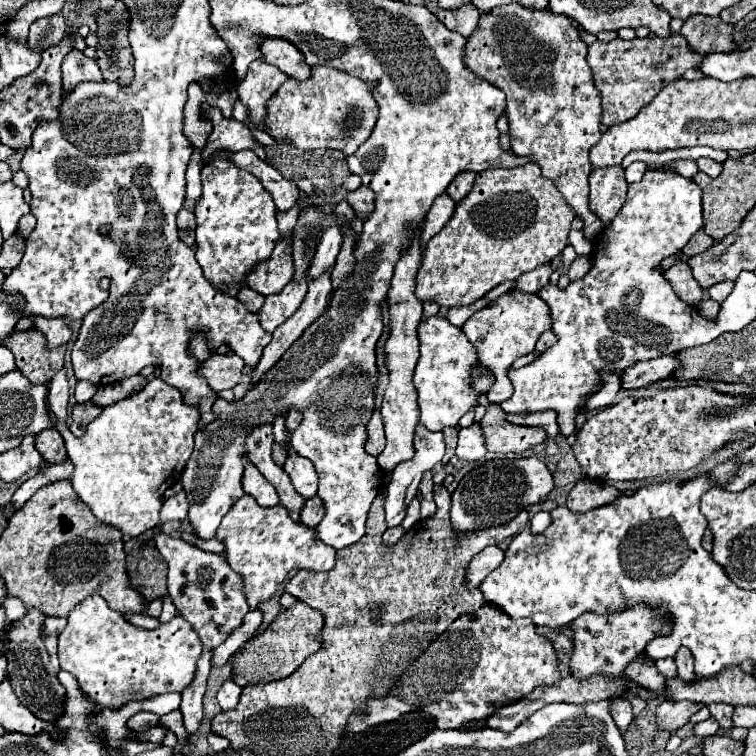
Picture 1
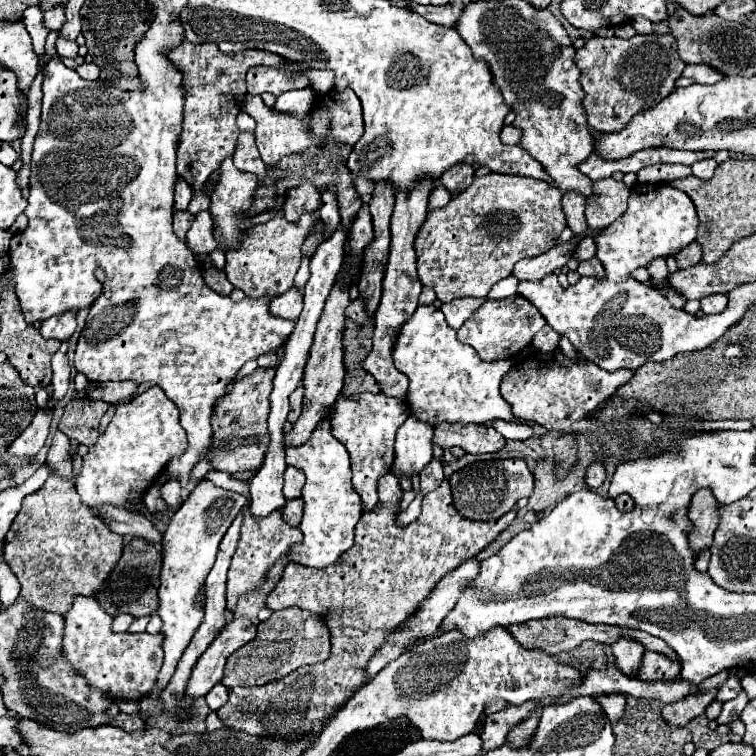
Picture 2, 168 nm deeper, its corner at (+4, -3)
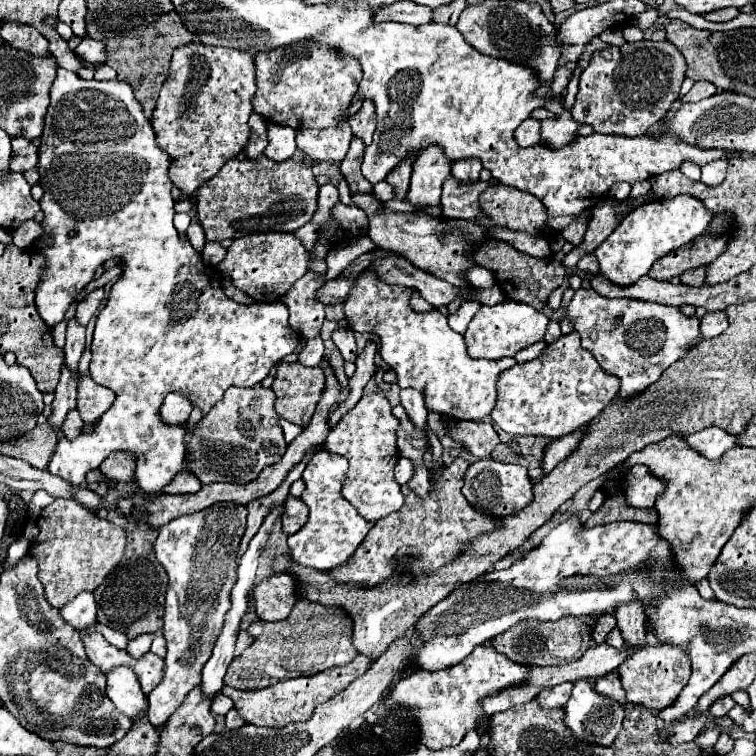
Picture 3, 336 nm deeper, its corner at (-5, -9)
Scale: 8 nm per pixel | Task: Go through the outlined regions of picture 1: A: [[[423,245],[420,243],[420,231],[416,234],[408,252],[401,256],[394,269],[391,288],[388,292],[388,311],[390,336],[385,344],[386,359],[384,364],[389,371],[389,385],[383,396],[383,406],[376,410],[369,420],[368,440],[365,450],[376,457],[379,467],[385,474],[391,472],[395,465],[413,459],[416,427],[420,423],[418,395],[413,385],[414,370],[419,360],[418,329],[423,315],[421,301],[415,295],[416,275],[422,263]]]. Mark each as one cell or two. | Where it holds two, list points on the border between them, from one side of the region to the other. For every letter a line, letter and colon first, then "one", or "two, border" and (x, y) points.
A: two, border (380, 410), (385, 434), (385, 445), (375, 456)

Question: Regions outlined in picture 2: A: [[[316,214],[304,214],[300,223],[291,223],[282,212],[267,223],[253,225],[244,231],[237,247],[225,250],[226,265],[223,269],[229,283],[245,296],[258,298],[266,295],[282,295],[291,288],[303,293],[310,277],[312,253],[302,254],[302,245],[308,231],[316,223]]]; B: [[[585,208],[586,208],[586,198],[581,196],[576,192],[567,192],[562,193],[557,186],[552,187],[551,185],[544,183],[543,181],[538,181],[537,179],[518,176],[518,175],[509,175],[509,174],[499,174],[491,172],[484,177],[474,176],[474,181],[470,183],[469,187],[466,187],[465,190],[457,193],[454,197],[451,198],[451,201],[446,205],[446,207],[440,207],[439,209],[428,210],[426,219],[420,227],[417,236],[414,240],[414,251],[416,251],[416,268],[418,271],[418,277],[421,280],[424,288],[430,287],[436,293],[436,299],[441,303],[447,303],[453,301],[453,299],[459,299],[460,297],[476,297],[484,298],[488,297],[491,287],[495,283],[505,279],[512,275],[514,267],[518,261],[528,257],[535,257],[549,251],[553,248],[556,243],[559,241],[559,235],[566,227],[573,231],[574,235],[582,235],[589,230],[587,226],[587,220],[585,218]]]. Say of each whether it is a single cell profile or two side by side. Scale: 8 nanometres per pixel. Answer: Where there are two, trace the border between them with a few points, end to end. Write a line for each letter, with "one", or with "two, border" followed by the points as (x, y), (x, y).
A: two, border (302, 254), (299, 266), (294, 274), (293, 287)
B: two, border (563, 193), (560, 198), (560, 207), (567, 226)

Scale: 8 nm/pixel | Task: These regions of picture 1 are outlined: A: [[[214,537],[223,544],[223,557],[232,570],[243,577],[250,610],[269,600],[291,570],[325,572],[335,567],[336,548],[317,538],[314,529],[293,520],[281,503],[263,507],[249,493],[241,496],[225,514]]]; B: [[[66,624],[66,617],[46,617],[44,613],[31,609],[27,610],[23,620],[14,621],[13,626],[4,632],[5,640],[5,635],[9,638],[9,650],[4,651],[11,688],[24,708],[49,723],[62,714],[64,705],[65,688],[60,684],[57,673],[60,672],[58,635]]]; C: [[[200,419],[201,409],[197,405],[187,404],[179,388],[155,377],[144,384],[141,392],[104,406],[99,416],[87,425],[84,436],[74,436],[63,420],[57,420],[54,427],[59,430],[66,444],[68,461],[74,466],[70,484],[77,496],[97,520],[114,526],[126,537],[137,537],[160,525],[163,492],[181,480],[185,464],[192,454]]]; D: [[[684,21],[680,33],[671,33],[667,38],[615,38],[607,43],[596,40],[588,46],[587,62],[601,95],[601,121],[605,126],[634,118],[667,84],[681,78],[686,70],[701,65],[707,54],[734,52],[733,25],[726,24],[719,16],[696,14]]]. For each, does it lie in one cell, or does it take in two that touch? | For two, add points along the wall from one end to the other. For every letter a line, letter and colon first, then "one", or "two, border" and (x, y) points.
A: one
B: two, border (46, 617), (41, 622), (40, 633), (42, 635), (57, 635)
C: one
D: two, border (680, 32), (686, 41), (697, 51), (706, 54)

